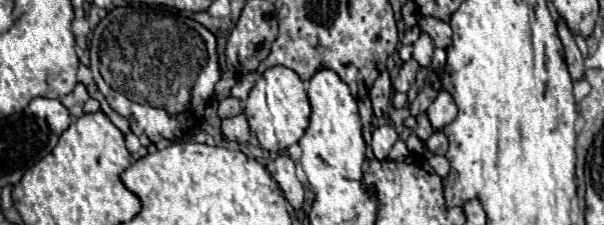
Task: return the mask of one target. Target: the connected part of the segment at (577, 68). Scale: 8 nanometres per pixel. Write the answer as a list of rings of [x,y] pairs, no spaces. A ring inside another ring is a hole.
[[[559,19],[559,25],[557,25],[557,27],[559,27],[559,37],[561,37],[561,43],[563,43],[563,49],[565,49],[565,61],[567,61],[571,79],[573,79],[573,81],[579,81],[579,79],[583,79],[583,73],[585,73],[583,55],[581,55],[579,47],[575,45],[573,33],[571,33],[569,27],[563,23],[563,19]]]

